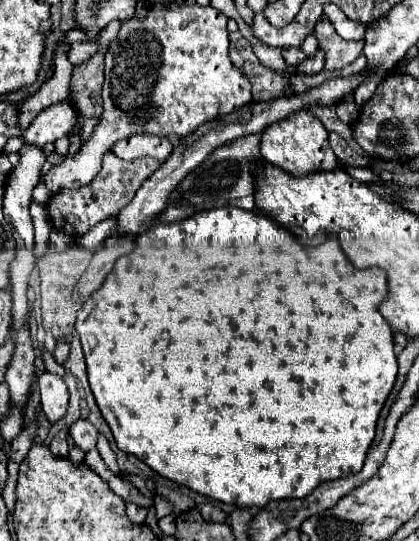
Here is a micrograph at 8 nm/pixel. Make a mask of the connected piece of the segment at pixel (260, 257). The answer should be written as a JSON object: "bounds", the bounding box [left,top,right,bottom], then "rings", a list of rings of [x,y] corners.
{"bounds":[75,205,397,507],"rings":[[[225,205],[219,209],[209,209],[203,213],[195,213],[187,219],[175,221],[175,223],[159,223],[153,225],[147,233],[141,233],[135,239],[135,249],[123,257],[119,257],[115,261],[115,267],[111,269],[111,273],[105,277],[105,283],[99,291],[93,293],[93,297],[81,307],[81,311],[77,313],[77,323],[75,329],[79,331],[79,338],[82,345],[83,353],[85,353],[85,363],[87,363],[87,375],[89,375],[89,385],[91,391],[95,395],[95,401],[101,409],[103,419],[107,421],[107,425],[113,431],[115,443],[121,451],[137,455],[143,463],[147,463],[153,471],[157,471],[161,477],[167,477],[183,487],[189,487],[205,497],[223,501],[223,503],[231,503],[237,507],[265,507],[269,501],[275,499],[287,499],[287,497],[305,497],[307,493],[311,493],[317,485],[321,485],[323,481],[333,481],[339,477],[347,477],[351,473],[357,473],[363,467],[367,449],[371,445],[371,441],[375,439],[375,427],[377,427],[377,419],[379,413],[387,401],[389,391],[393,389],[395,377],[397,377],[397,357],[393,353],[393,331],[389,327],[389,323],[385,321],[385,317],[379,313],[379,303],[385,299],[387,295],[387,275],[383,269],[379,267],[369,267],[369,269],[355,269],[349,259],[345,257],[345,253],[339,247],[337,239],[327,239],[321,245],[316,247],[299,247],[299,241],[295,241],[295,237],[291,237],[291,233],[287,233],[287,229],[283,229],[281,225],[275,225],[275,221],[267,219],[265,215],[253,213],[253,211],[245,211],[239,209],[235,205]]]}

